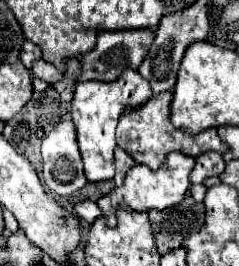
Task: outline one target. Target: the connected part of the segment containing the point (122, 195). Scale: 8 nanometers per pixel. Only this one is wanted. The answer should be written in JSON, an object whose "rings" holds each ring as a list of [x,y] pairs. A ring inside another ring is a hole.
{"rings":[[[174,152],[166,158],[164,166],[154,172],[150,170],[148,166],[144,164],[136,164],[134,168],[130,168],[130,172],[126,174],[126,180],[120,188],[112,190],[110,194],[106,194],[102,200],[100,200],[100,206],[102,206],[102,212],[108,220],[114,220],[114,212],[118,206],[126,204],[130,206],[132,210],[136,212],[148,212],[148,210],[164,210],[164,208],[170,208],[174,204],[178,204],[184,194],[188,192],[188,186],[190,186],[190,172],[194,168],[194,158],[186,156],[186,154],[180,154],[180,152]]]}

